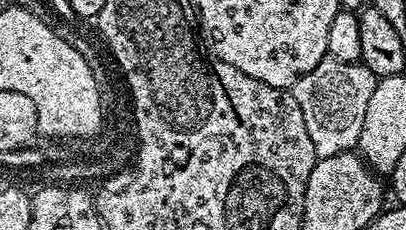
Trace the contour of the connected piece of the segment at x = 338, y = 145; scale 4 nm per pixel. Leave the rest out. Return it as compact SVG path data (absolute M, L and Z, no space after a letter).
M330 57L322 59L309 73L305 73L293 88L297 105L301 105L301 117L305 117L305 129L309 129L309 141L313 141L316 159L333 157L337 153L355 151L361 137L361 124L365 122L365 108L373 97L377 77L362 62L346 63Z

